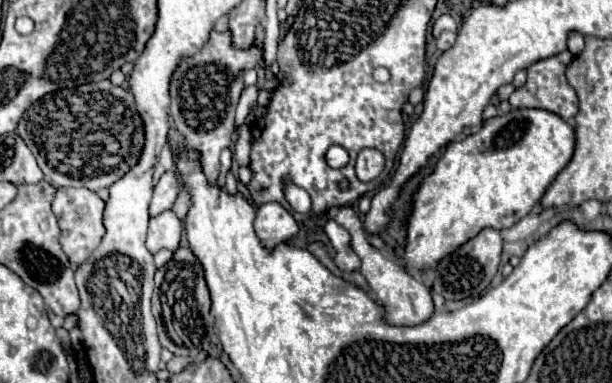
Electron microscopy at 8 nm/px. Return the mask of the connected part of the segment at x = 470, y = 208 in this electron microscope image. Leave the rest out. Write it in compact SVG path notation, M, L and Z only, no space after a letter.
M540 108L510 110L504 116L486 120L480 132L470 134L462 142L448 144L446 152L436 162L434 172L424 178L414 196L414 210L408 220L408 244L406 248L398 250L398 256L408 260L408 264L416 270L432 268L446 254L474 238L482 228L490 226L494 230L502 230L518 224L526 214L532 212L534 204L544 196L558 172L572 160L574 144L574 126L570 126L558 114Z

